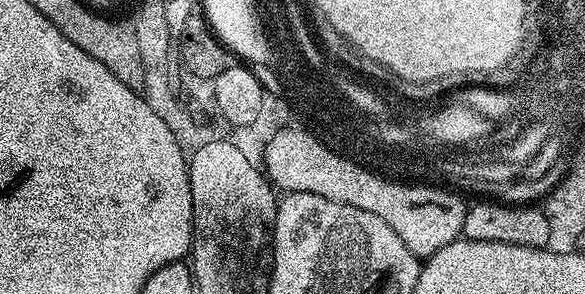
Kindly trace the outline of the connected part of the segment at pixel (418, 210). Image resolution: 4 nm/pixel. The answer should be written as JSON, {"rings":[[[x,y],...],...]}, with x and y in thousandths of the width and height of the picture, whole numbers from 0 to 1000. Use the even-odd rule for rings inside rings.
{"rings":[[[487,435],[458,476],[456,507],[450,524],[448,561],[453,588],[465,622],[479,650],[501,660],[533,660],[535,667],[556,667],[556,680],[569,680],[576,694],[597,694],[603,707],[617,707],[624,721],[638,721],[638,735],[651,735],[685,816],[692,816],[692,844],[706,857],[718,884],[728,884],[747,861],[754,844],[778,823],[791,793],[795,735],[800,690],[791,690],[776,643],[752,639],[735,626],[697,626],[692,616],[675,616],[650,588],[629,575],[603,541],[590,541],[579,524],[561,517],[538,483],[532,483],[521,456],[496,452]]]}

